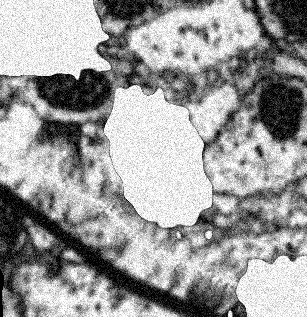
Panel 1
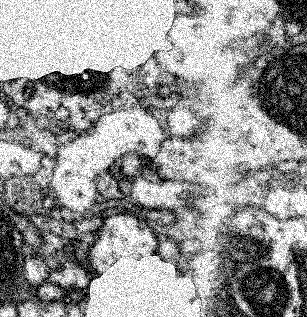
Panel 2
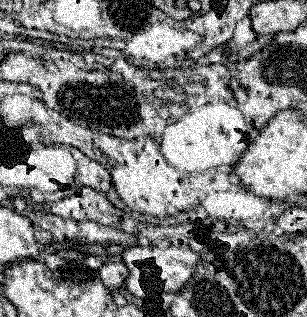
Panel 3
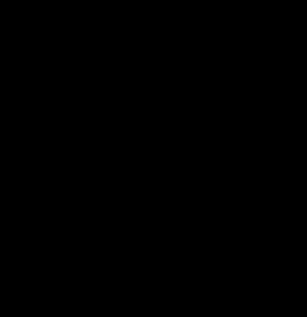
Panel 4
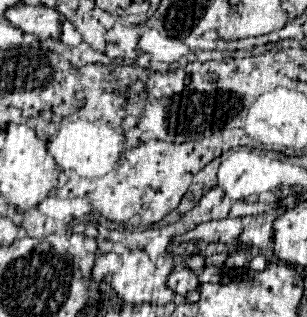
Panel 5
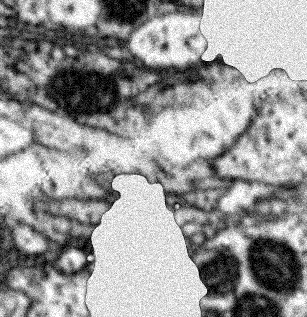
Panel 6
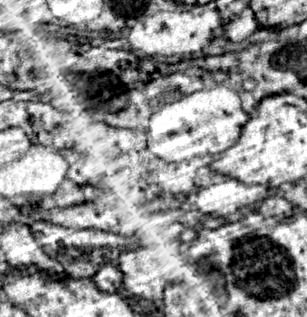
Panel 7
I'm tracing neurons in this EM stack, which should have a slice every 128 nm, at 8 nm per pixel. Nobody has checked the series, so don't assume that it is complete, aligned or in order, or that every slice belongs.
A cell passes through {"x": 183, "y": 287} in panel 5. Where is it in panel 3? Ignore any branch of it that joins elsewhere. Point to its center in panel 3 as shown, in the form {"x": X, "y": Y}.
{"x": 112, "y": 275}

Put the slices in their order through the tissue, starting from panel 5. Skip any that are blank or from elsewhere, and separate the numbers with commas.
5, 3, 7, 6, 1, 2

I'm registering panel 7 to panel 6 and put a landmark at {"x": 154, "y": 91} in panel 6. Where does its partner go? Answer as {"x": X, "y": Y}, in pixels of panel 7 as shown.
{"x": 159, "y": 80}

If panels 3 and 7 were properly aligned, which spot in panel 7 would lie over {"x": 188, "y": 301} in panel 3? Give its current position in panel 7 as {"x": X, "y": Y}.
{"x": 195, "y": 306}

